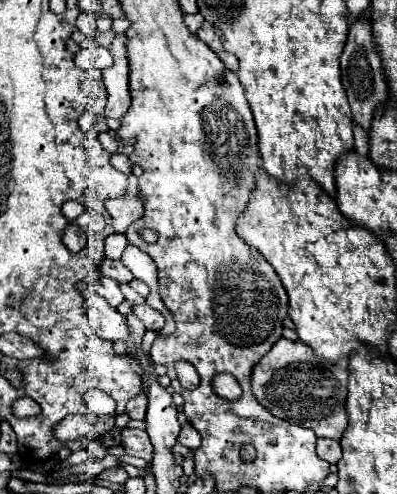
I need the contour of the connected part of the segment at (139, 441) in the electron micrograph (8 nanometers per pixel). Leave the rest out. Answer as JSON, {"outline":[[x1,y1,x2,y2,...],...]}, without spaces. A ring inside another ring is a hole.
{"outline":[[125,427,121,431,121,445,127,449,127,453,137,453,147,463,151,463,151,459,153,459,153,445,151,445,149,435,145,431]]}

